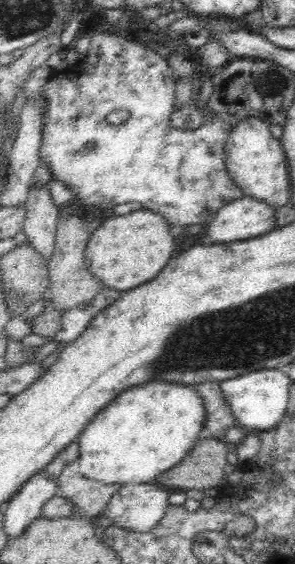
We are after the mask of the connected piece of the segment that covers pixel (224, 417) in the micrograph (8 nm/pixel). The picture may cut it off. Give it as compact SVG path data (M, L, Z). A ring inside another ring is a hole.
M205 381L194 386L194 390L200 395L205 404L205 421L200 431L201 439L225 439L229 429L235 427L233 412L227 404L220 386L221 381Z

